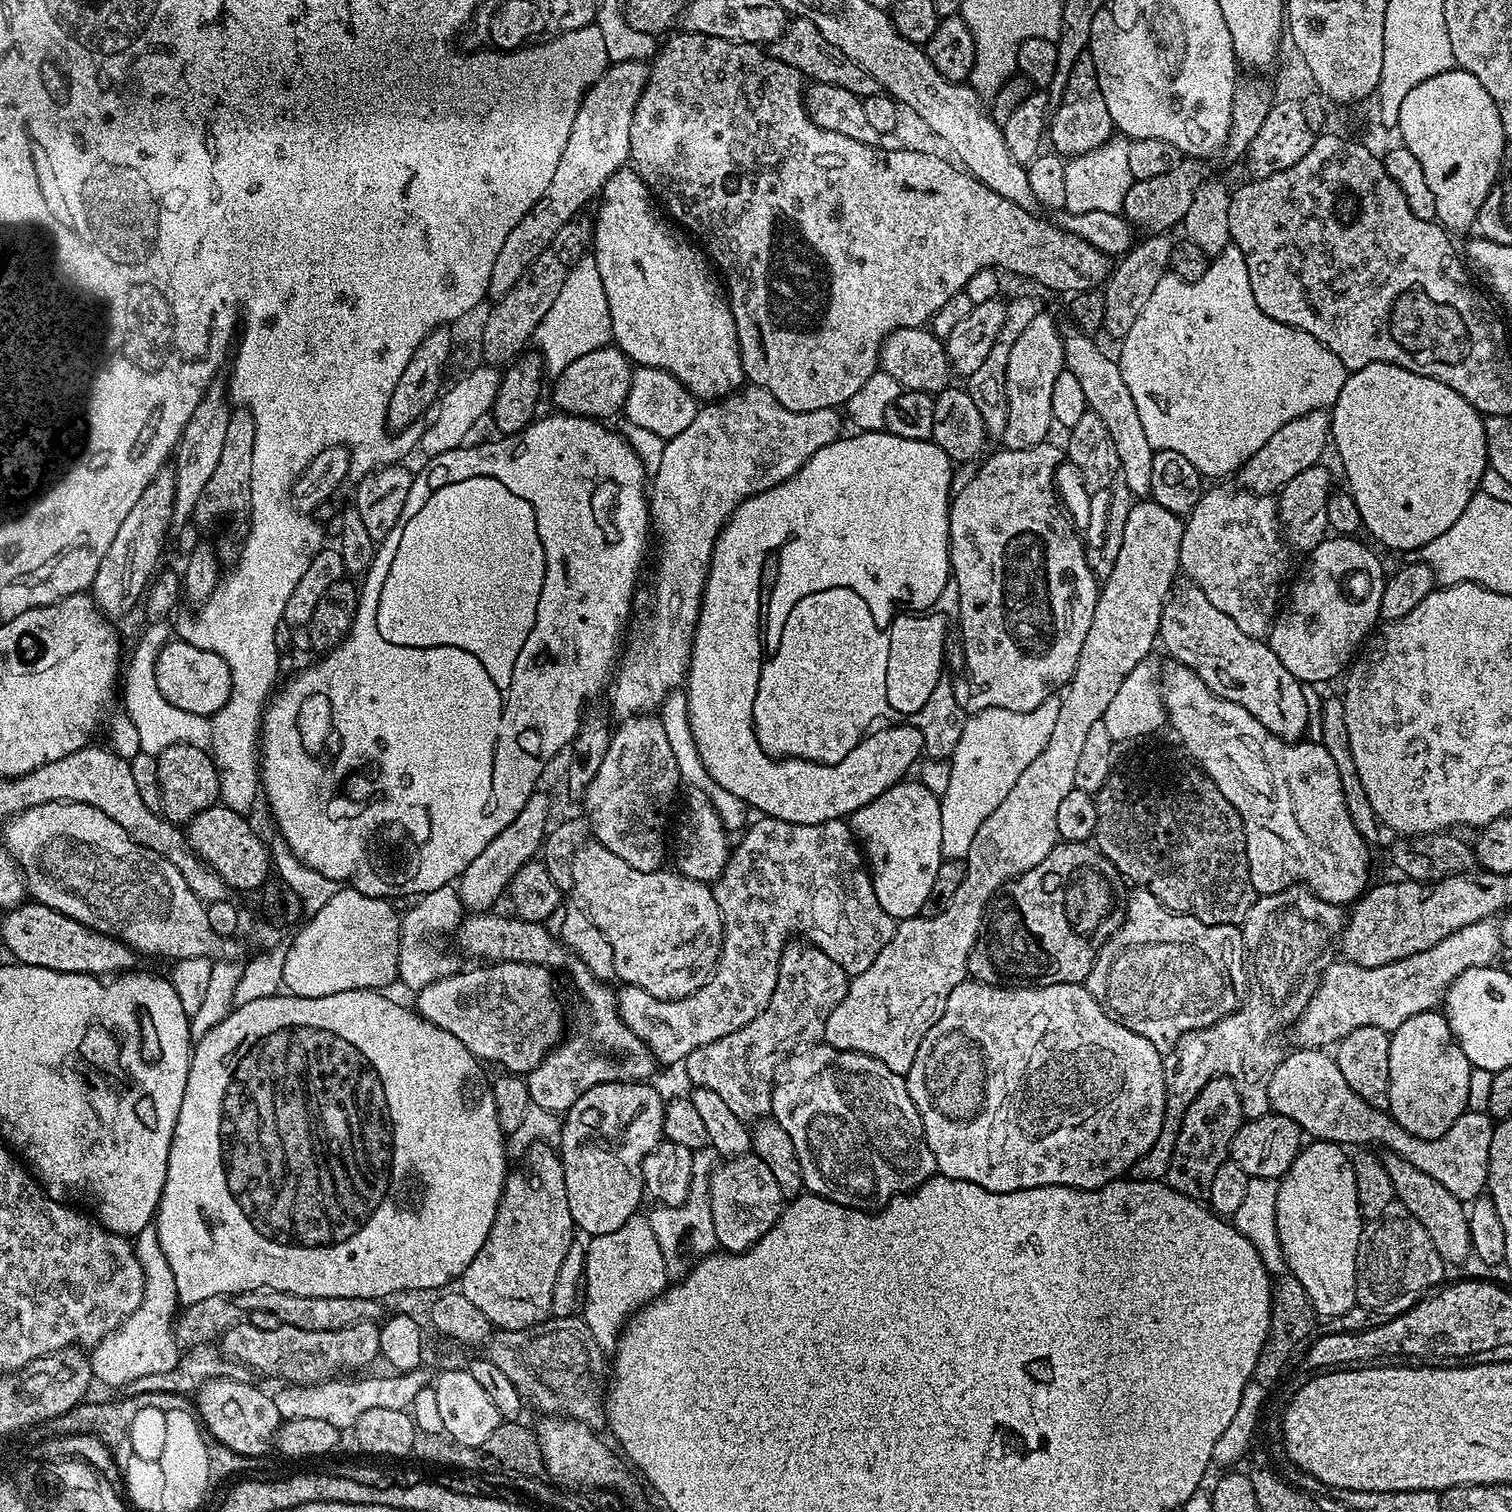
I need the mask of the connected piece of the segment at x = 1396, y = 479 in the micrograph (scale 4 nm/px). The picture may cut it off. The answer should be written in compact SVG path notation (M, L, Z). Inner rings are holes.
M1371 364L1362 370L1351 373L1348 380L1342 386L1342 394L1338 394L1335 404L1330 409L1330 419L1332 421L1331 439L1336 444L1336 452L1340 455L1340 464L1344 467L1344 476L1348 479L1347 491L1358 502L1358 514L1362 523L1363 531L1369 532L1380 544L1385 544L1388 548L1393 548L1396 552L1412 552L1422 550L1438 534L1446 534L1458 518L1462 518L1462 510L1470 502L1470 498L1476 495L1480 487L1480 479L1488 466L1488 451L1486 450L1486 430L1484 429L1484 416L1462 394L1450 390L1442 382L1438 382L1434 376L1423 376L1414 374L1402 366L1393 364Z

